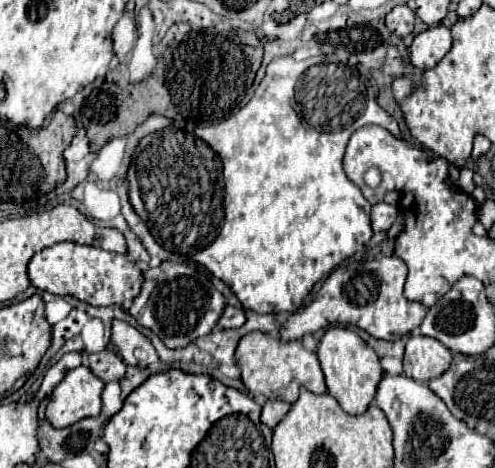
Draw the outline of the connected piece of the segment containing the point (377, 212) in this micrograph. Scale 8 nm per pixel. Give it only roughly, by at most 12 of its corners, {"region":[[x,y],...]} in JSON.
{"region":[[379,202],[371,210],[375,232],[387,232],[397,208]]}

